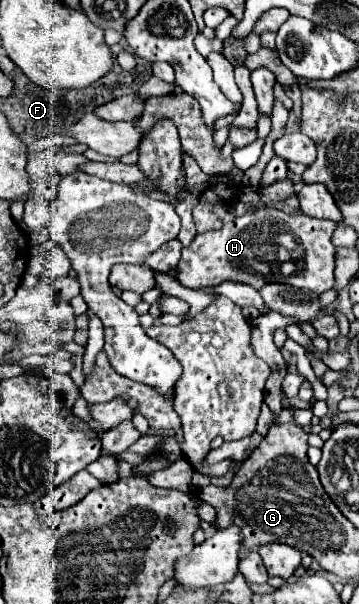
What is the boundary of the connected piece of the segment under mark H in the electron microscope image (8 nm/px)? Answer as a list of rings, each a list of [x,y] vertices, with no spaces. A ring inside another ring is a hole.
[[[292,179],[274,181],[268,187],[258,189],[256,193],[248,191],[238,199],[242,203],[252,203],[254,211],[248,211],[242,217],[236,217],[232,223],[226,223],[218,231],[208,231],[196,235],[196,239],[182,249],[182,259],[178,263],[176,279],[190,289],[200,289],[206,285],[218,285],[226,279],[242,281],[252,285],[254,289],[264,283],[290,283],[300,289],[310,289],[320,295],[334,285],[334,263],[336,263],[336,247],[332,245],[332,233],[336,231],[336,221],[330,219],[314,219],[296,211],[296,215],[288,215],[280,209],[268,207],[266,203],[284,203],[294,195]],[[294,235],[292,245],[282,245],[276,237]]]

